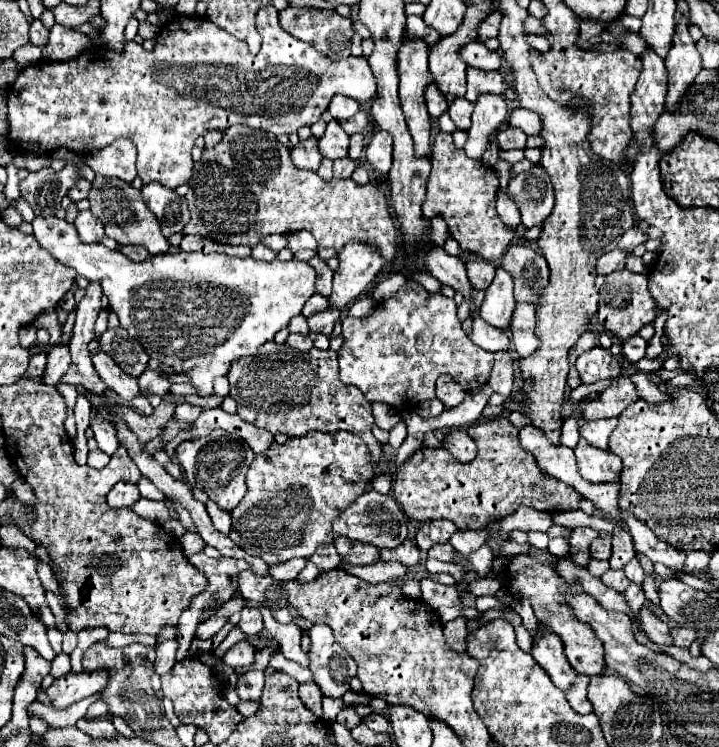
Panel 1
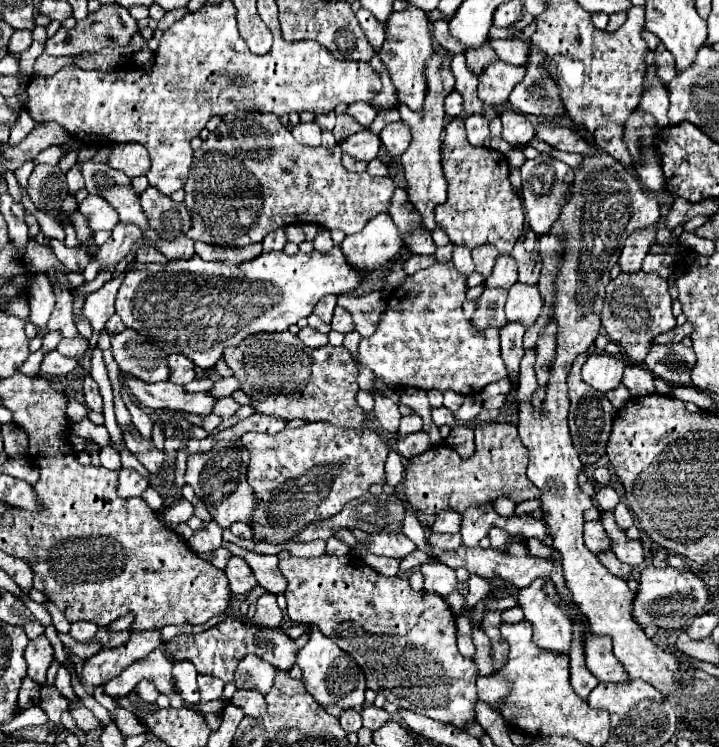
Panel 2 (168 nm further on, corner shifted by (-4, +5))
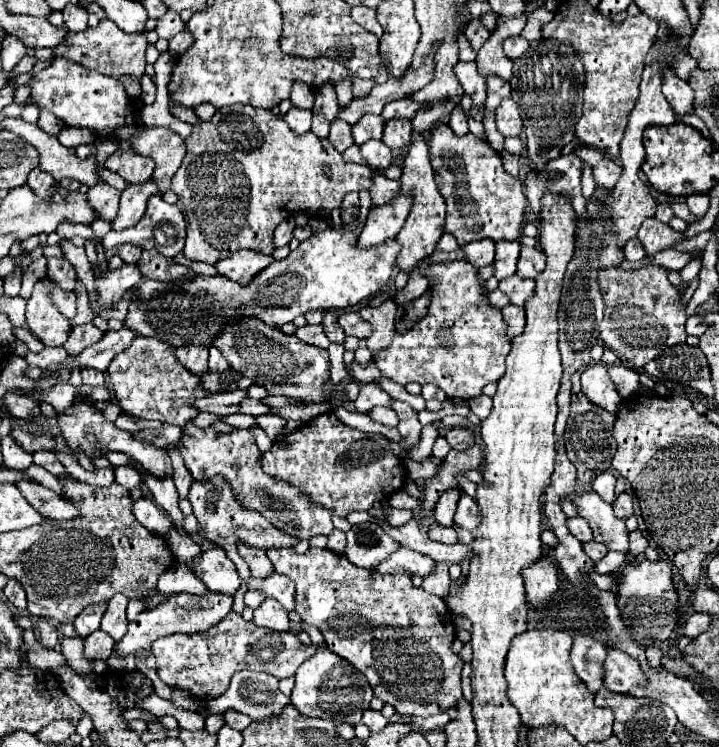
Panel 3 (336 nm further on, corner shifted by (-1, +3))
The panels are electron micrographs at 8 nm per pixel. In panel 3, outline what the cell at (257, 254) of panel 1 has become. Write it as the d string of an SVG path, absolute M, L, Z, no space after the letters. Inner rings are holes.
M285 220L281 222L277 228L275 228L275 234L273 234L273 246L279 248L279 246L287 246L293 238L293 228L295 228L295 220Z

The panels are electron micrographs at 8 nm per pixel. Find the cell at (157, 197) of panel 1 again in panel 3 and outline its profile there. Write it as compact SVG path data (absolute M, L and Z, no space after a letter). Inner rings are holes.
M155 194L153 198L149 198L147 212L139 220L137 226L125 230L125 236L113 236L113 230L111 230L101 240L101 246L103 246L103 250L111 250L117 244L121 246L121 244L127 244L127 242L129 244L135 244L135 246L139 246L143 250L157 250L157 252L161 252L167 258L173 258L185 246L185 218L183 218L183 212L175 204L167 204L159 194Z

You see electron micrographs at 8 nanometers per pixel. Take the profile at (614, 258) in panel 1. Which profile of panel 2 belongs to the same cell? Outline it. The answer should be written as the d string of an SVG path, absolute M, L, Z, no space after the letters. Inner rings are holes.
M648 226L648 228L640 228L632 232L618 260L622 272L638 272L642 268L644 256L650 252L654 244L656 244L656 226Z

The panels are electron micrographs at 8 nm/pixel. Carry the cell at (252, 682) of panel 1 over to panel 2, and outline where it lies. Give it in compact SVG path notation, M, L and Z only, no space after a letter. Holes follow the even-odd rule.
M236 690L236 694L232 696L232 704L242 708L244 716L260 718L266 714L266 700L256 690Z

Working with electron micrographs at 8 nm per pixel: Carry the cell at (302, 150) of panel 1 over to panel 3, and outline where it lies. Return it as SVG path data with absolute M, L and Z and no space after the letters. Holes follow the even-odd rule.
M291 108L287 114L285 114L285 122L289 124L289 128L295 132L295 134L299 134L299 136L303 136L303 134L307 134L307 132L311 132L311 110L301 110L301 108Z

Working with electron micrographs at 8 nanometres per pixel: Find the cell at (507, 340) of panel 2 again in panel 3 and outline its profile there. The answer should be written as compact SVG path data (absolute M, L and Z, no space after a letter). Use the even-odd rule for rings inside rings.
M509 304L501 310L505 324L507 324L507 338L513 340L515 336L519 336L525 328L525 310L517 310L517 306Z

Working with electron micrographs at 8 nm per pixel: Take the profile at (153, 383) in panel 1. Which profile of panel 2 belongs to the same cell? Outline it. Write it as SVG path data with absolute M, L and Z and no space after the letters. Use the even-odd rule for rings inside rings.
M170 354L168 356L168 366L172 370L170 380L174 384L188 384L196 378L196 370L194 370L194 362L188 360L186 356L180 354Z

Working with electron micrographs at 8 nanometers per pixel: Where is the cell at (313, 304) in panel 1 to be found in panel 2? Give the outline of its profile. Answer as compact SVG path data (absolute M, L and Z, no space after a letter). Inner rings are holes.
M324 296L316 308L314 308L314 314L318 314L322 318L322 322L330 324L332 322L332 312L336 308L336 296Z

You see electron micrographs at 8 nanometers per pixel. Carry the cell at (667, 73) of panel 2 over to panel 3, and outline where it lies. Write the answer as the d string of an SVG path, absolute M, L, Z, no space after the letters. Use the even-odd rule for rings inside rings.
M665 68L665 70L661 70L661 84L663 84L665 98L669 100L671 108L677 114L691 112L695 94L693 94L691 86L683 78L679 78L671 68Z

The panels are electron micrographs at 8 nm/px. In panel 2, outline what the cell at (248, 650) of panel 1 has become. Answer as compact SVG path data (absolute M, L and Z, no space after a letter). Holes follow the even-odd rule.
M246 656L234 676L234 684L238 690L258 690L262 696L266 696L272 690L276 670L272 664L266 664L258 656Z

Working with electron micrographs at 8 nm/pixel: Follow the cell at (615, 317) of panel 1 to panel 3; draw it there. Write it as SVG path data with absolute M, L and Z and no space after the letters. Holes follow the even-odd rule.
M655 264L635 270L621 270L619 266L605 268L599 274L599 286L605 302L605 318L599 324L601 338L631 366L643 368L661 350L685 342L687 314L677 306L679 292L667 280L667 268Z

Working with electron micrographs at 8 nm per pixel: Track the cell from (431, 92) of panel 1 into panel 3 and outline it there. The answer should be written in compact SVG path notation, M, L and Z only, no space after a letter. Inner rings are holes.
M457 104L449 116L449 126L455 130L455 134L467 134L469 128L467 128L467 114L463 112L461 104Z

